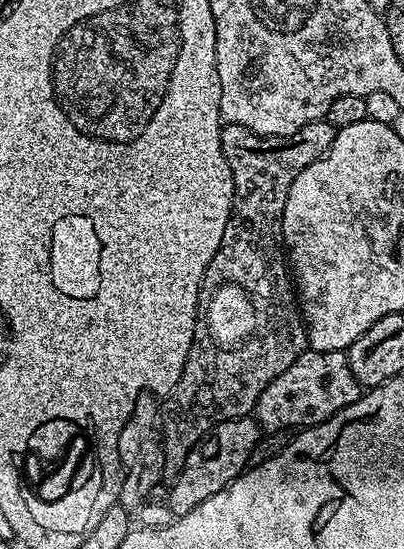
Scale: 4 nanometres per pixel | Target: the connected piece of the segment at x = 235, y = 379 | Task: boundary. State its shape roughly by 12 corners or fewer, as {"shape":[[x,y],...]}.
{"shape":[[222,129],[234,179],[194,345],[160,412],[163,481],[307,351],[282,215],[329,150]]}

